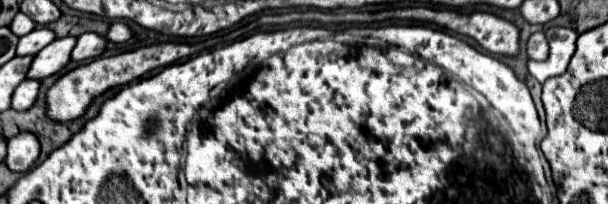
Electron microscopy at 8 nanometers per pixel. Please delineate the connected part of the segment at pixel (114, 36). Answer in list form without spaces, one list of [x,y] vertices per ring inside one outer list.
[[[111,23],[109,33],[107,33],[107,39],[115,41],[115,43],[125,43],[131,37],[133,37],[133,31],[125,23]]]

